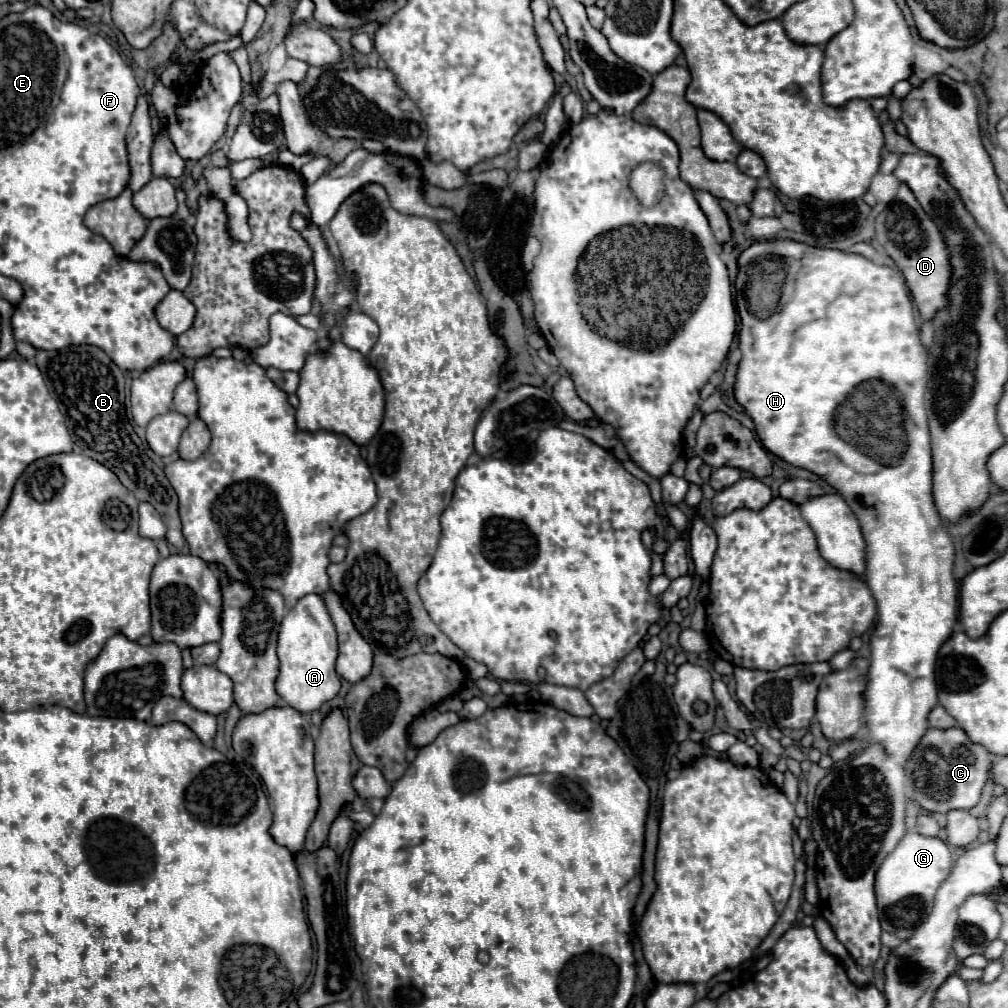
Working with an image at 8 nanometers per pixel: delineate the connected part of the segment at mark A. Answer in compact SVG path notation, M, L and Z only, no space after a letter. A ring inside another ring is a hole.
M305 595L303 599L299 599L299 603L295 603L293 609L287 611L279 627L277 657L279 675L275 689L285 705L291 705L301 713L311 713L319 711L323 703L331 701L337 695L341 687L339 675L335 673L337 633L321 595Z

